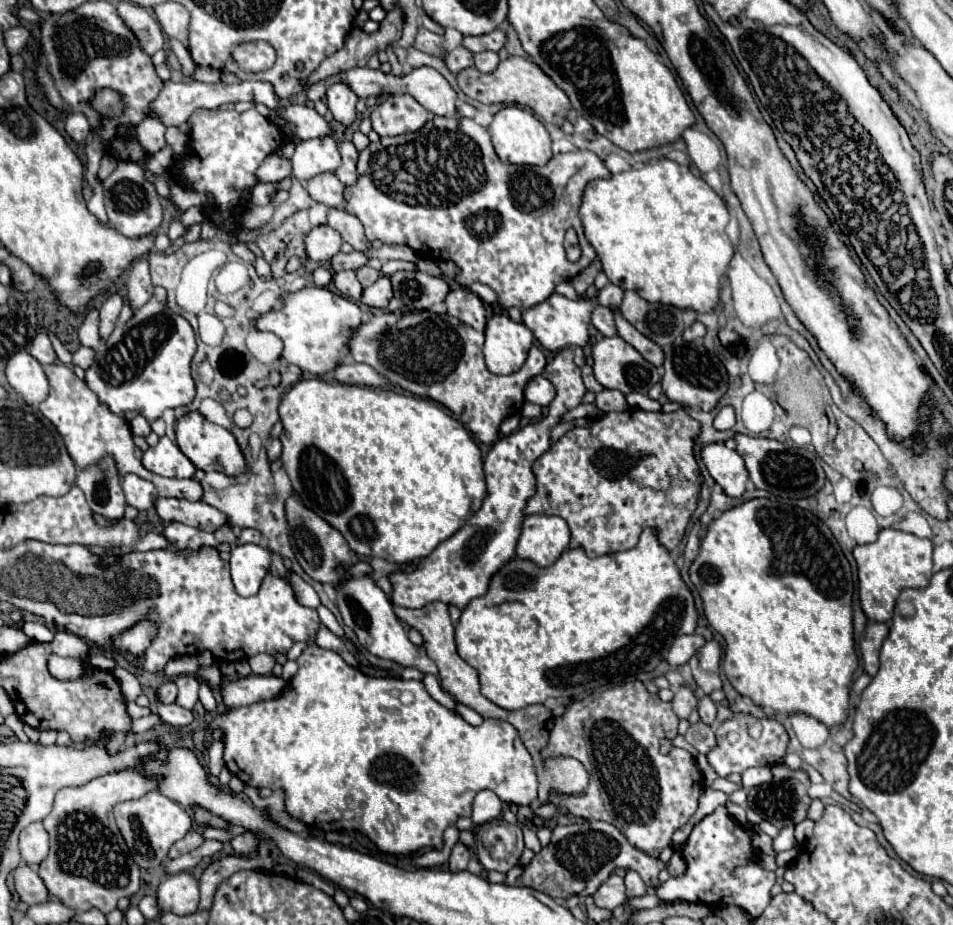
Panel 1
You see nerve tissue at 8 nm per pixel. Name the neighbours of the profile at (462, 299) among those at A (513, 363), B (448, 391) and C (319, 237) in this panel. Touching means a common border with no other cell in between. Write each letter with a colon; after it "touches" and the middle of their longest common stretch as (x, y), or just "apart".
A: touches (486, 321)
B: touches (464, 322)
C: apart

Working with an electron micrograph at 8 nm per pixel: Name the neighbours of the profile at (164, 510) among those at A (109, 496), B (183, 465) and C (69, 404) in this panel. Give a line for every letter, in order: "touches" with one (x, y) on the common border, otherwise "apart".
A: apart
B: apart
C: touches (179, 498)

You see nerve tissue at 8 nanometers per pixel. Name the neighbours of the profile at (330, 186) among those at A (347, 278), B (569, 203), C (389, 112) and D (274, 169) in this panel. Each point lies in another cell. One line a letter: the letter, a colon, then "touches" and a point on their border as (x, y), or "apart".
A: apart
B: touches (344, 198)
C: apart
D: apart

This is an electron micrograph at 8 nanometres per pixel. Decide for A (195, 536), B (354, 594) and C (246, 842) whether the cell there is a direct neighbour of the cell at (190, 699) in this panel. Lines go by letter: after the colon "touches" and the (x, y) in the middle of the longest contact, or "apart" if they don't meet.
A: apart
B: apart
C: apart

